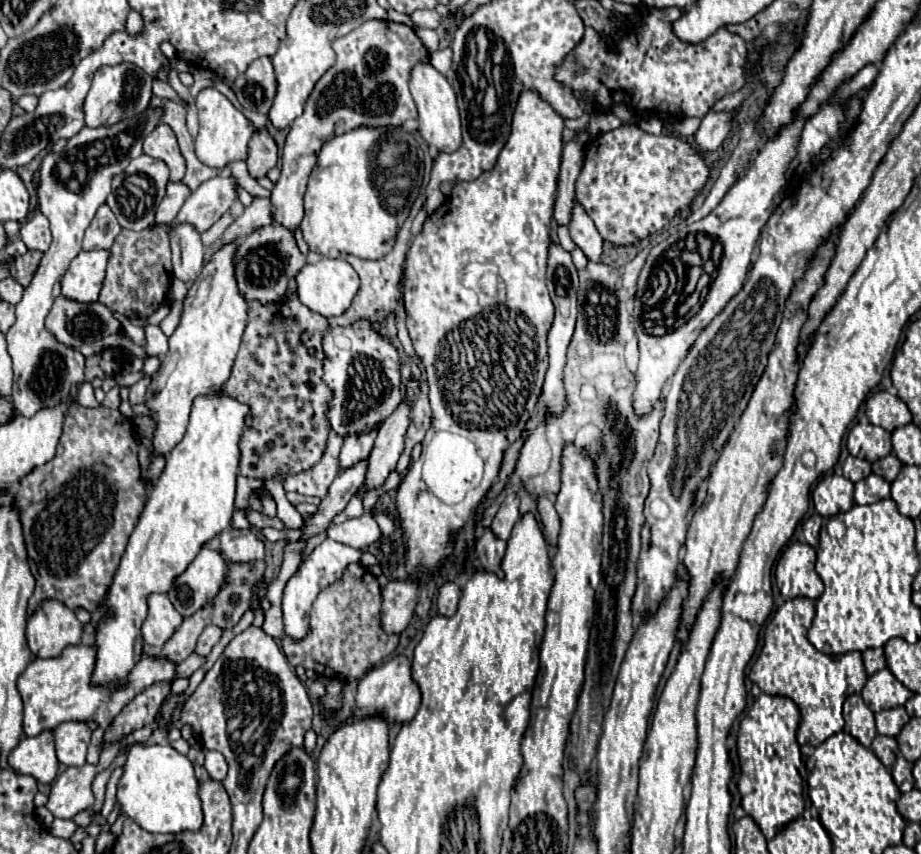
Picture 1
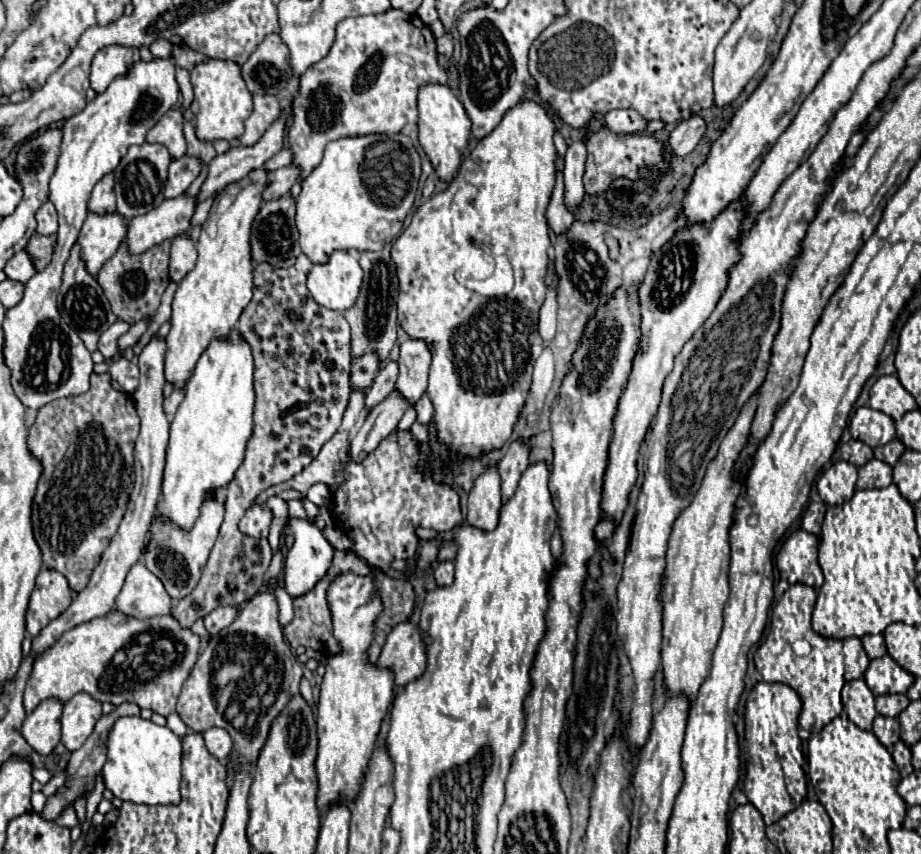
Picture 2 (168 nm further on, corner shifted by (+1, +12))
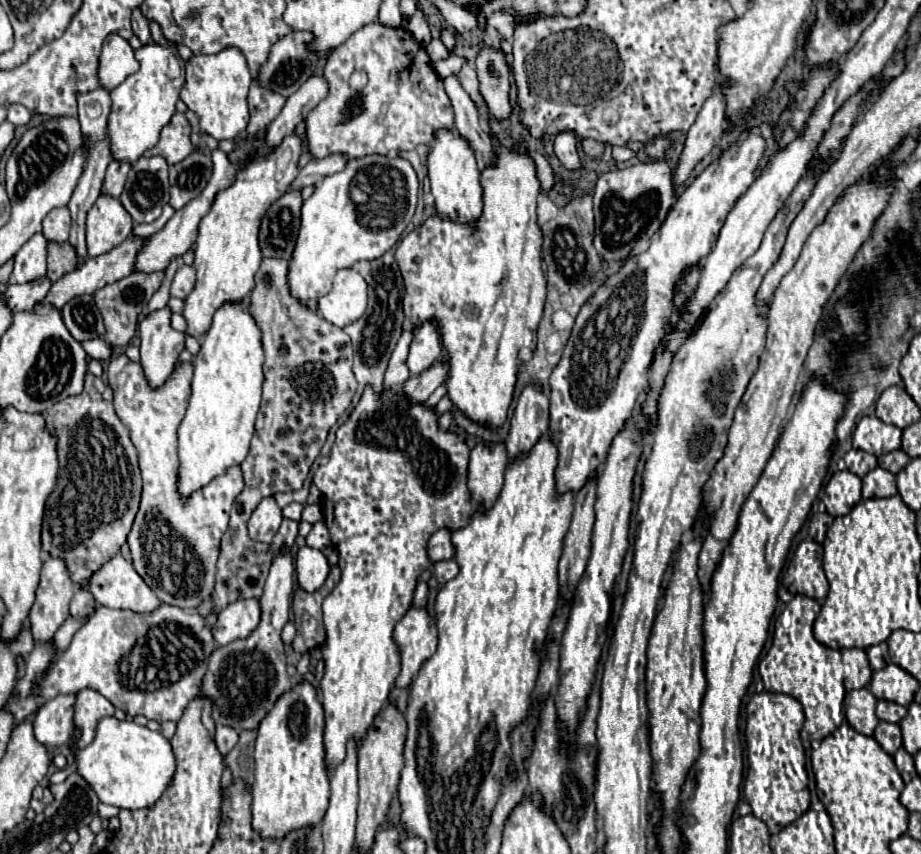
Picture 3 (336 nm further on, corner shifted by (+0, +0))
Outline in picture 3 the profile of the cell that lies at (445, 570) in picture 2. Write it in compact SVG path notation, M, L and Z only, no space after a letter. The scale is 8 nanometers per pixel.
M454 560L438 562L438 564L434 564L434 576L436 576L438 584L444 586L448 580L452 580L452 578L458 576L458 564Z

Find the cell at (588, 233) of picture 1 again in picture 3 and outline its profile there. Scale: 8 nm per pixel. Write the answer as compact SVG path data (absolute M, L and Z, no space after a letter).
M562 132L554 140L554 152L566 170L580 170L582 168L580 158L578 158L578 150L576 150L576 142L578 142L578 138L572 132Z

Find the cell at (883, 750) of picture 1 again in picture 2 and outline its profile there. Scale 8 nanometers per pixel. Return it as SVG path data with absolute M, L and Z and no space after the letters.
M879 714L879 716L873 720L873 732L875 732L875 736L881 740L881 744L883 744L887 750L891 750L893 744L899 740L899 720Z

